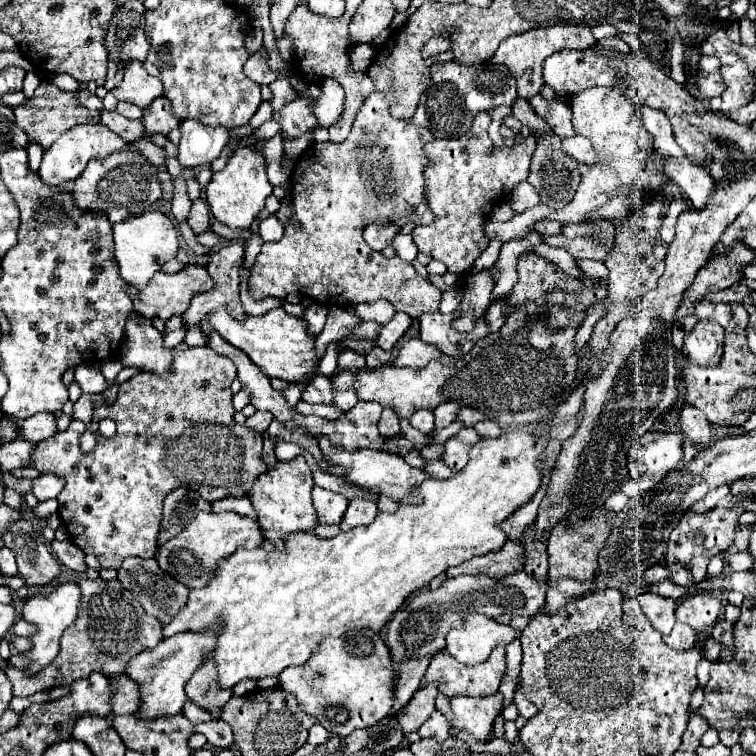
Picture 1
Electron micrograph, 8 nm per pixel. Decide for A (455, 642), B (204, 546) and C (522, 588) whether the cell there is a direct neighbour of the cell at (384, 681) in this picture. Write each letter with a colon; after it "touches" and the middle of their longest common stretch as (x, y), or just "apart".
A: apart
B: apart
C: touches (388, 650)

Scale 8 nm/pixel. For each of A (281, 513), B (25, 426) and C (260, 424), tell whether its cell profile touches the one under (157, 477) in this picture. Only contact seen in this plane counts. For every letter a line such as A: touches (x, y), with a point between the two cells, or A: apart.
A: touches (255, 480)
B: touches (47, 438)
C: touches (252, 429)

